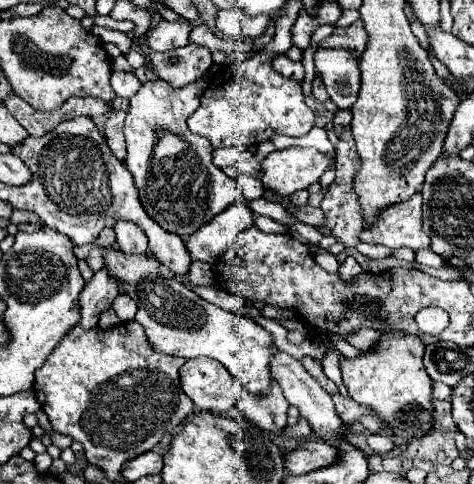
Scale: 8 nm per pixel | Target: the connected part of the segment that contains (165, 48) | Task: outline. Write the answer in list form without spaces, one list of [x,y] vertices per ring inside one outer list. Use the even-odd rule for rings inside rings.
[[[161,20],[159,26],[149,34],[149,46],[157,52],[169,52],[189,44],[191,26],[185,22],[167,22]]]

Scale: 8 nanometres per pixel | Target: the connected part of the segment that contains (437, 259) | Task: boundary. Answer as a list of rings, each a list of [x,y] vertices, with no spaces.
[[[423,248],[423,250],[417,250],[415,252],[417,256],[417,262],[425,264],[425,266],[433,266],[433,268],[441,268],[445,262],[441,260],[441,256],[437,256],[435,252],[431,252],[429,248]]]

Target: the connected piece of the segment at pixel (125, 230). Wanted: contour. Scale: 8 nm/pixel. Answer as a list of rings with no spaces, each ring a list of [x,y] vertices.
[[[115,224],[115,236],[119,248],[125,254],[147,254],[147,238],[143,236],[141,228],[135,228],[135,224]]]

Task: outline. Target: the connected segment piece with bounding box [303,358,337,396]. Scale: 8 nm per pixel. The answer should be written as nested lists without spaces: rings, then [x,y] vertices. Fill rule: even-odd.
[[[305,358],[303,360],[305,362],[305,368],[307,368],[307,372],[311,374],[311,376],[315,376],[315,380],[323,386],[323,390],[327,390],[327,394],[337,394],[337,386],[323,374],[323,370],[321,370],[321,366],[319,366],[319,362],[317,360],[313,360],[313,358]]]

